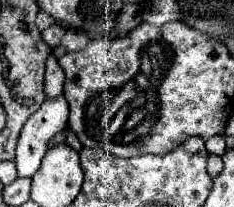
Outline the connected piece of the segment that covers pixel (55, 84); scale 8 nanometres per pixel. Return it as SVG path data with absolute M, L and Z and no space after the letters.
M55 56L47 58L47 72L45 72L45 92L47 96L59 96L63 92L63 70L57 64Z

